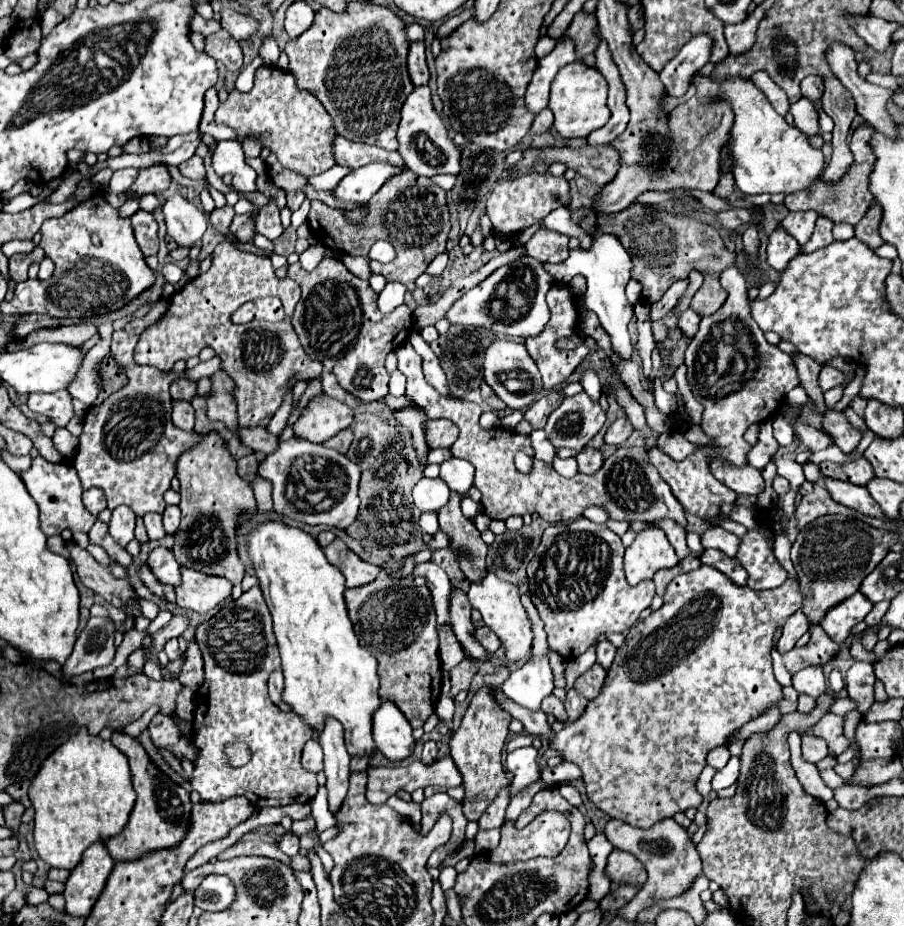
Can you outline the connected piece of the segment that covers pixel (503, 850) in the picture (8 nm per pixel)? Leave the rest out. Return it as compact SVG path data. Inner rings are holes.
M545 811L541 815L537 815L525 829L515 829L511 821L507 821L501 827L501 841L499 845L489 851L489 859L495 863L509 863L509 861L527 861L533 857L555 857L561 853L561 849L565 847L567 839L569 839L569 821L565 819L565 815L557 813L557 811Z

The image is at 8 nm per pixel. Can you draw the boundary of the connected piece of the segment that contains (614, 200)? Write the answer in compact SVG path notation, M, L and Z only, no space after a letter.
M689 99L687 103L679 105L671 113L669 129L675 139L675 153L669 159L667 167L663 169L645 169L645 167L621 167L613 181L609 181L593 199L593 215L611 215L619 213L629 207L635 197L643 191L667 191L677 187L699 189L699 191L713 191L719 179L719 149L725 145L729 137L729 129L733 123L731 105L725 101L715 103L701 103L697 99Z

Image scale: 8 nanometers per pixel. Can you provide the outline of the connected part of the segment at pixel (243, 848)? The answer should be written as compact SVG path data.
M239 841L237 845L225 849L223 853L219 853L217 859L233 859L233 857L241 857L241 855L263 855L263 857L273 857L283 861L285 865L291 865L291 857L285 855L277 843L265 843L265 841Z

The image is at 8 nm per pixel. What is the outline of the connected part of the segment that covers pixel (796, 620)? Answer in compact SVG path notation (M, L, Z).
M797 611L795 615L789 617L789 623L787 623L787 631L783 635L783 639L779 639L779 653L787 653L789 649L793 649L793 645L797 643L797 639L807 633L809 629L809 621L805 619L805 613L803 611Z

